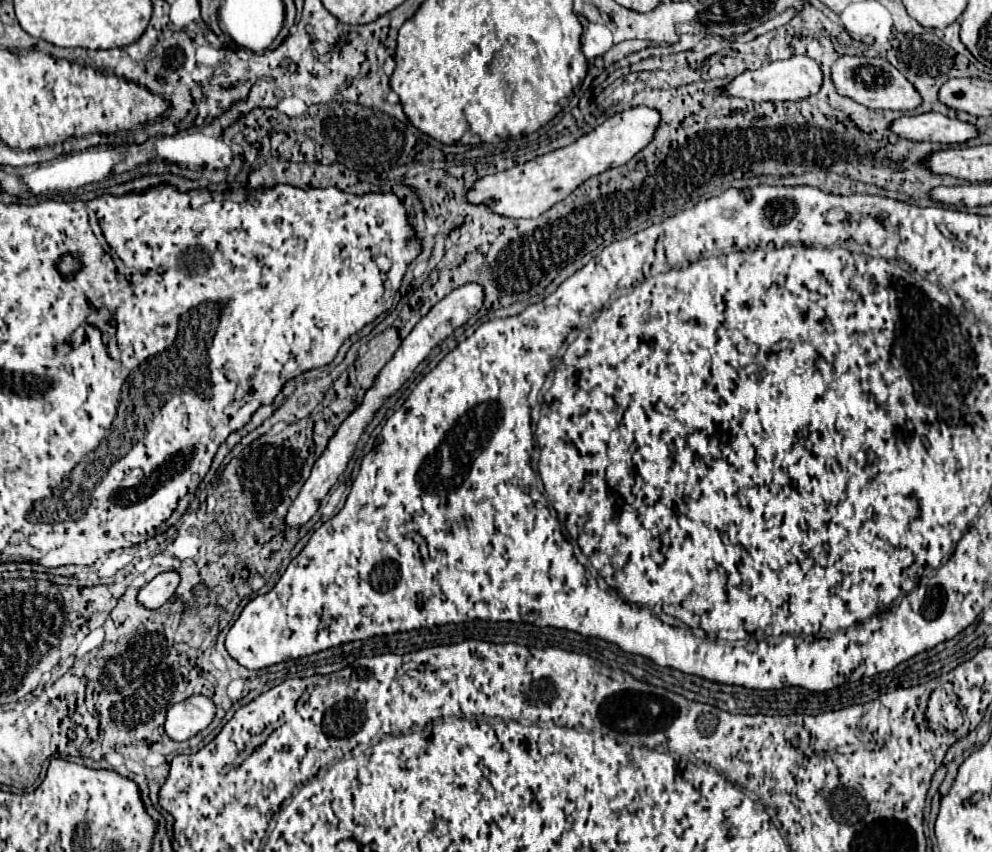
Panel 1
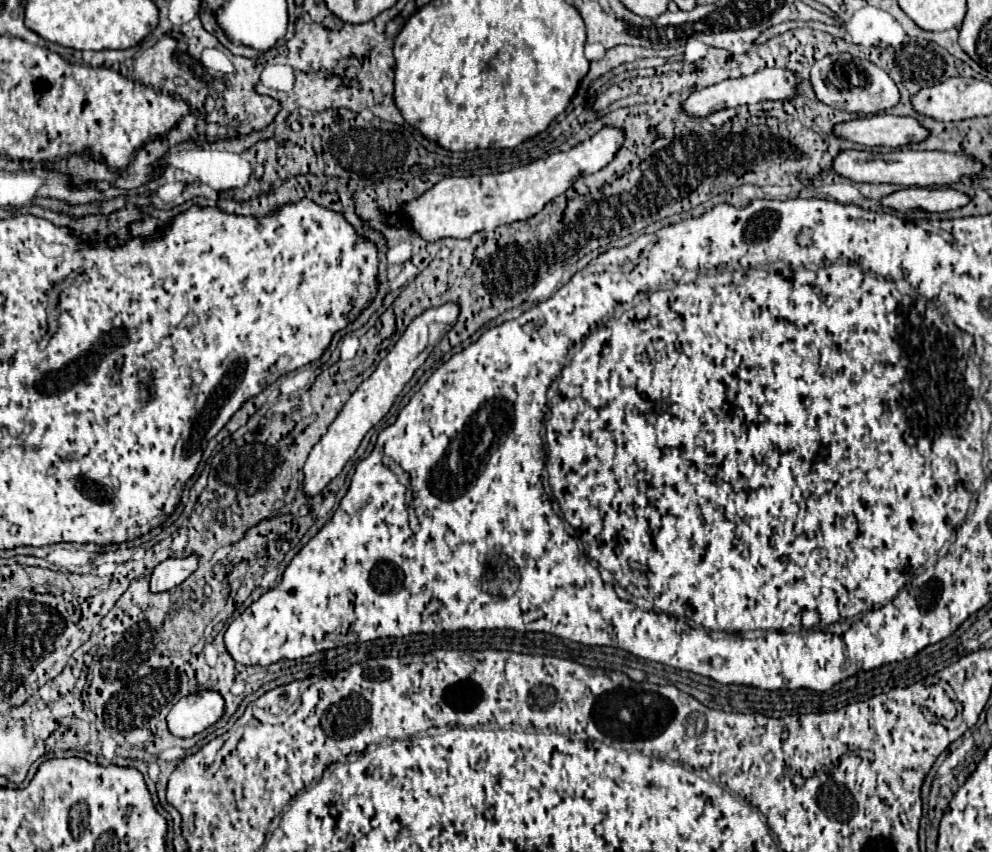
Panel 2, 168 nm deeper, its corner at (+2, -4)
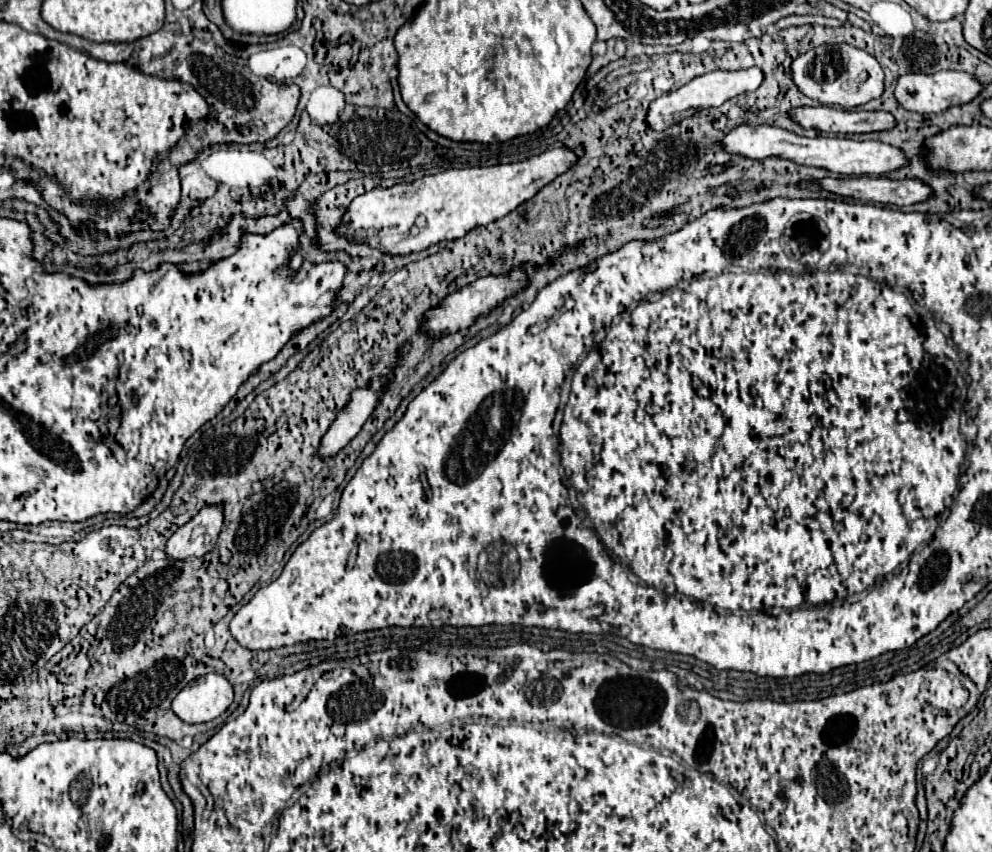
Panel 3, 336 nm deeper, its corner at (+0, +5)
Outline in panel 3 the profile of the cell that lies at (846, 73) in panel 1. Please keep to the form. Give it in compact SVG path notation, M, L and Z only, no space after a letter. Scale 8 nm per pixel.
M820 45L800 55L792 63L792 79L796 87L826 105L840 105L844 109L860 107L884 93L884 71L882 65L866 51L852 45Z

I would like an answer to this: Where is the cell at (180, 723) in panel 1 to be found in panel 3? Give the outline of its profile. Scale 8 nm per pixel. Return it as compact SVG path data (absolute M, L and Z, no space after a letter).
M208 673L186 685L172 701L172 711L184 723L206 723L232 705L232 685L224 675Z

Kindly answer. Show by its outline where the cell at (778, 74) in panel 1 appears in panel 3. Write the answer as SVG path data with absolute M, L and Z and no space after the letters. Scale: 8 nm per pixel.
M750 67L750 69L740 69L740 71L712 71L712 73L706 73L706 75L700 75L696 79L692 79L690 83L682 85L680 89L676 91L670 91L662 97L658 97L652 105L650 105L650 111L648 111L648 125L654 129L654 131L664 131L666 127L702 111L702 109L708 109L708 107L720 107L722 103L726 103L728 99L744 93L744 91L754 91L760 87L760 83L764 81L764 75L762 75L762 69L758 67Z

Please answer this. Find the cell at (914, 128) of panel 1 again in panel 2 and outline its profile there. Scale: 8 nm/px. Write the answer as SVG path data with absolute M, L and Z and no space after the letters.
M876 114L876 116L862 116L856 120L848 120L842 124L836 124L832 132L838 138L864 144L868 148L874 146L888 146L898 148L906 144L914 144L924 140L928 132L920 128L920 124L914 118L900 118L892 114Z

